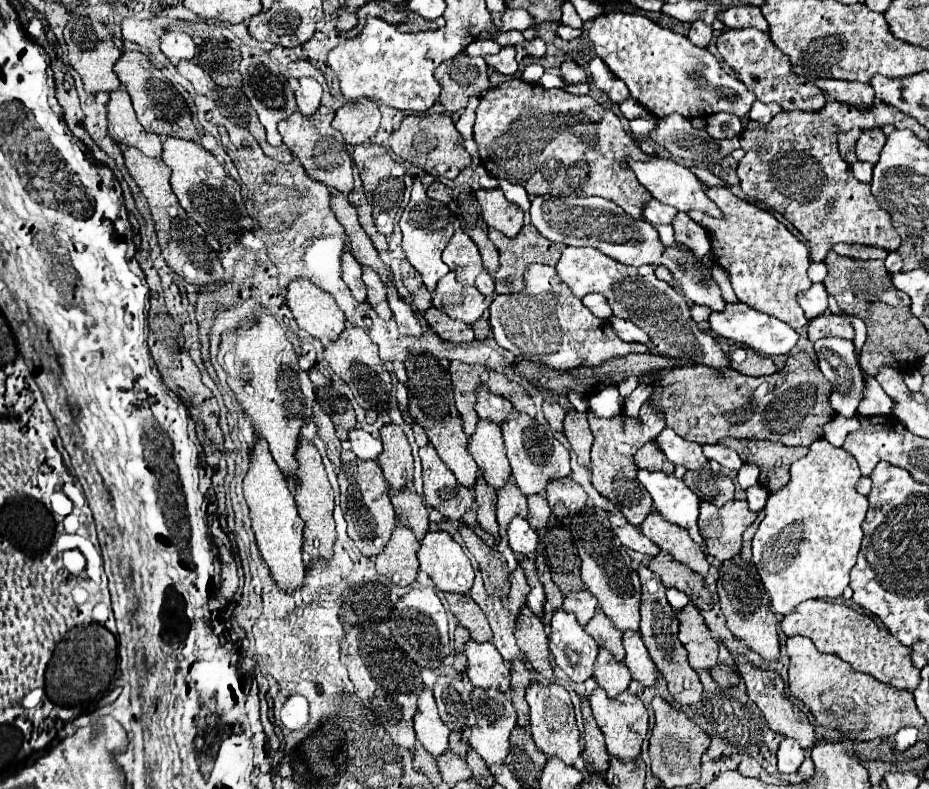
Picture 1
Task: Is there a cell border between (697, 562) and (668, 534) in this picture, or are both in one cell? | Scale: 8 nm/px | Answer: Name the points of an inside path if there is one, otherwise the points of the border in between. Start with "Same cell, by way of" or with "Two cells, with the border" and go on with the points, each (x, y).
Same cell, by way of (682, 550)

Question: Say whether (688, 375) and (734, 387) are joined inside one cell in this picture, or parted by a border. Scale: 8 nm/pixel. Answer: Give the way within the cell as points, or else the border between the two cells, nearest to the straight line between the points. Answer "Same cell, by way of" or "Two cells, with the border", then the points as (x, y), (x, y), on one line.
Same cell, by way of (711, 381)

